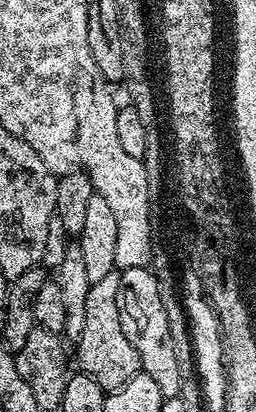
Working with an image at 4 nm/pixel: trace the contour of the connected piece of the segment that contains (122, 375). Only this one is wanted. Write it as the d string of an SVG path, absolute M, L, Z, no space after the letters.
M116 270L107 273L107 277L103 277L103 281L95 281L89 284L83 329L75 342L75 348L77 348L76 366L78 363L81 366L78 368L84 374L91 376L95 381L99 381L99 385L106 393L117 391L123 385L127 385L127 381L131 381L131 377L135 377L137 372L141 370L139 353L135 353L135 345L131 345L131 341L127 341L127 337L123 334L123 325L119 325L119 305L115 305L115 293L119 293L119 274Z

